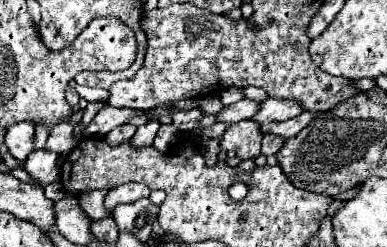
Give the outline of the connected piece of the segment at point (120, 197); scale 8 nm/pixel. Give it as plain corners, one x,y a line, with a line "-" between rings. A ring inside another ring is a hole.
127,183
127,185
119,185
115,189
111,189
105,197
105,209
113,211
119,203
131,203
135,199
141,197
149,197
149,187
143,183

